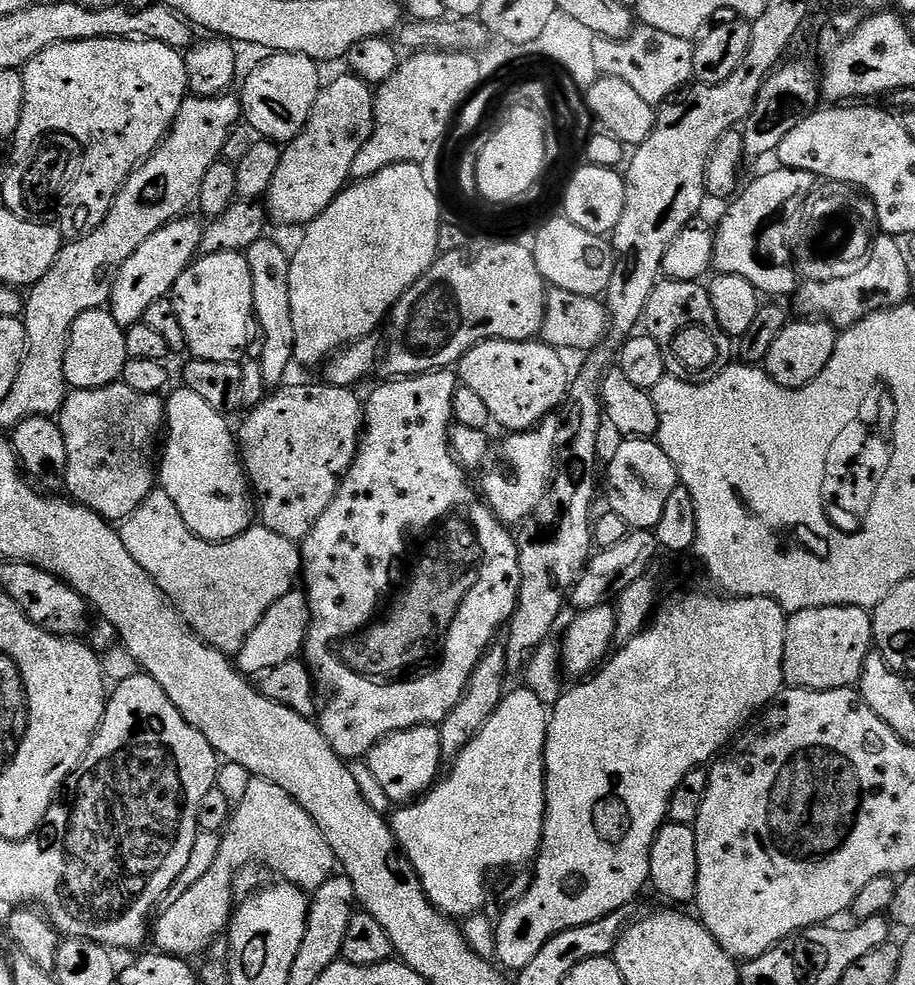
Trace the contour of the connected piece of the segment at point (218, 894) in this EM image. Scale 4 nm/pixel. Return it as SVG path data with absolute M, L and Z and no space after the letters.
M249 779L242 802L234 805L228 827L220 837L221 846L214 866L170 910L155 917L150 932L151 943L156 943L161 953L193 958L203 948L210 947L215 936L223 937L232 923L234 911L232 879L247 864L261 864L277 872L281 881L295 884L297 888L315 890L322 887L326 871L320 861L321 845L308 844L308 828L310 832L308 812L302 810L302 806L298 806L298 802L290 798L286 790L274 786L269 780Z

